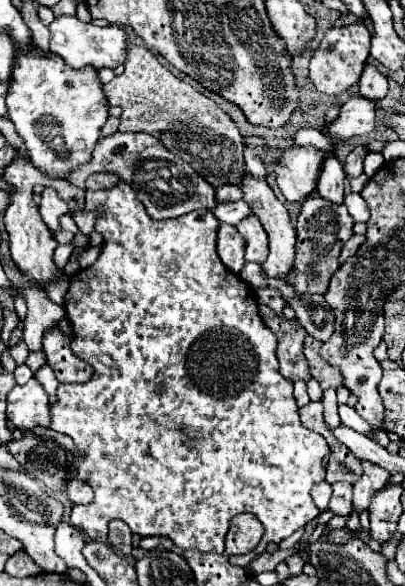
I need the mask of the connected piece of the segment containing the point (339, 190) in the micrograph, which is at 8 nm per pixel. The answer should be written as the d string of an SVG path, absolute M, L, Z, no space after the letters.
M329 155L323 163L323 171L319 177L319 189L317 193L331 201L331 203L343 203L343 193L345 193L345 173L341 169L341 163L335 155Z

